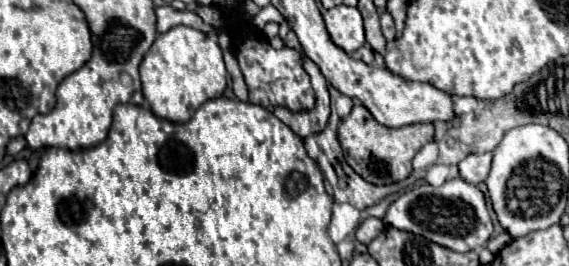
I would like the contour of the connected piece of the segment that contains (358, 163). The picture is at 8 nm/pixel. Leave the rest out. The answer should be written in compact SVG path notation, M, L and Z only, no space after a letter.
M354 104L352 112L340 122L338 140L342 144L346 162L354 168L356 174L360 174L364 180L372 184L392 184L410 176L412 156L424 144L434 140L434 126L432 122L424 122L424 124L410 124L402 128L388 128L378 124L362 104Z

